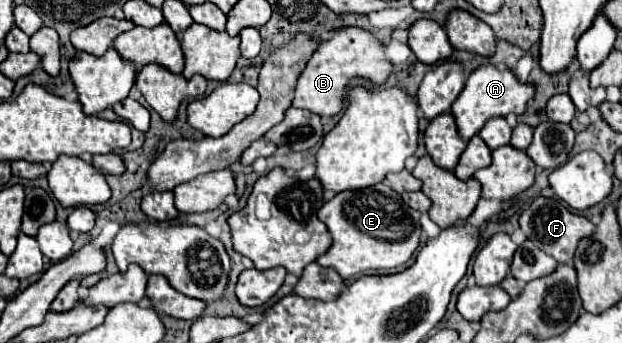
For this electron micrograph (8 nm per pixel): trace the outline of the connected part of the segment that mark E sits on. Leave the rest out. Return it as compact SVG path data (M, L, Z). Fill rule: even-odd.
M386 182L364 190L348 190L336 194L318 210L318 218L330 230L334 244L316 262L334 268L340 276L350 280L356 274L380 268L396 268L412 258L420 246L420 212L404 204Z

